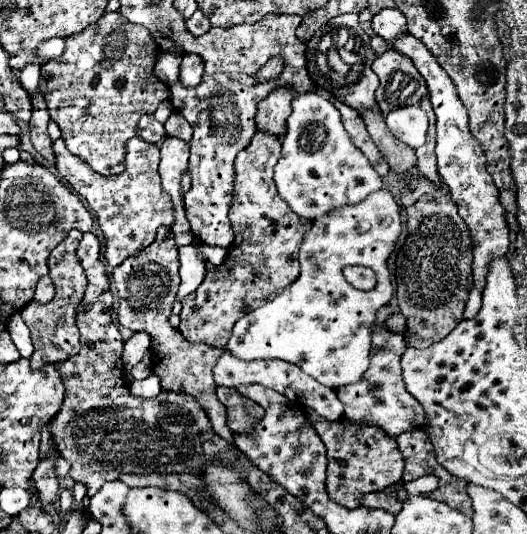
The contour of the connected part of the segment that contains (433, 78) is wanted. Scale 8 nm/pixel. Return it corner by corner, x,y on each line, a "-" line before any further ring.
402,35
402,39
396,39
396,43
392,43
392,49
396,49
398,53
402,53
406,57
412,57
416,69
420,71
420,75
426,81
428,97
430,97
430,103
434,107
436,121
438,121
438,125
436,125
438,127
438,137
436,137
438,173
440,173
442,181
448,185
452,199
458,205
458,213
468,223
470,233
472,233
474,287
470,291
470,297
468,297
468,303
464,309
464,319
472,319
472,317
476,317
476,313
480,311
480,305
482,305
482,291
484,291
484,283
486,283
488,263
496,255
506,255
506,251
508,251
508,233
510,231
508,231
508,225
504,219
504,209
498,201
498,189
496,189
490,173
486,171
484,149
468,129
466,107
462,105
452,79
444,73
444,69
438,65
436,57
428,51
428,47
420,41
416,41
412,35

